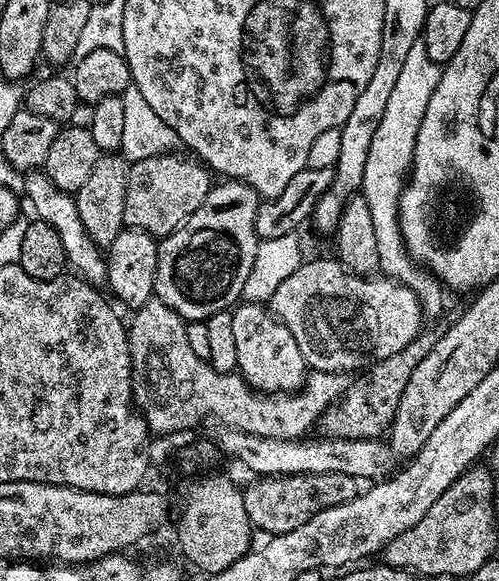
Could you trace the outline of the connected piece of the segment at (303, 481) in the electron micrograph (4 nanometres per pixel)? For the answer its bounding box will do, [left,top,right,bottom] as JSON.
[242,472,360,535]

